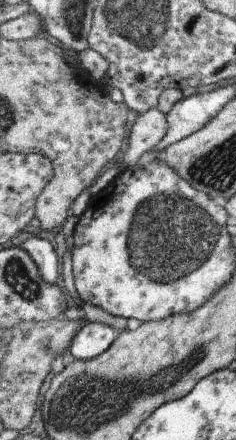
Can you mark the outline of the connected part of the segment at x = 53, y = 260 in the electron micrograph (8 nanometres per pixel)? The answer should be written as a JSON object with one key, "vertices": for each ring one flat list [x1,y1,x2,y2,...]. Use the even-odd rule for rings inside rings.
{"vertices":[[37,234,30,235,19,246,35,259,45,280,52,285,56,285,55,282,59,278,59,258,57,258,57,252,55,252,53,244,47,238,42,238,41,234]]}

